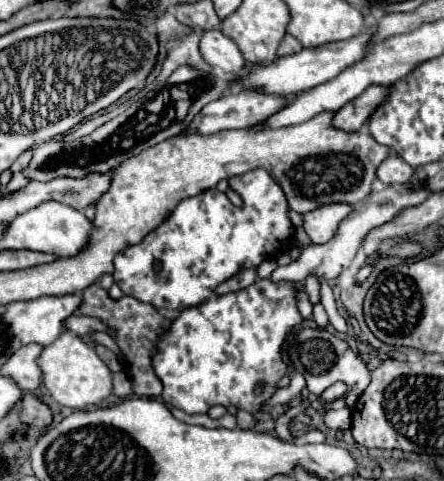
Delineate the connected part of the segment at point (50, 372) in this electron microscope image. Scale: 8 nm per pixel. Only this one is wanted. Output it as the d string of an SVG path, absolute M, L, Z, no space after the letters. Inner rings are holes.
M65 330L53 344L45 346L41 352L41 370L45 372L45 388L51 396L71 410L87 410L93 406L101 406L113 394L113 378L107 364L95 354L89 344L85 344L79 336Z

